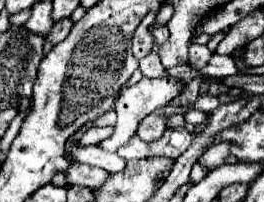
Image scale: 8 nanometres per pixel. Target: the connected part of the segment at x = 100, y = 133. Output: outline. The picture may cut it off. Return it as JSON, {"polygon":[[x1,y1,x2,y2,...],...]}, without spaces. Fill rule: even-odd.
{"polygon":[[92,126,92,128,88,128,88,130,84,132,84,136,80,138,78,146,80,146,80,148,86,148,86,146,92,146,92,144,98,144,100,140,108,138,110,134,112,134,112,128,96,128,96,126]]}

